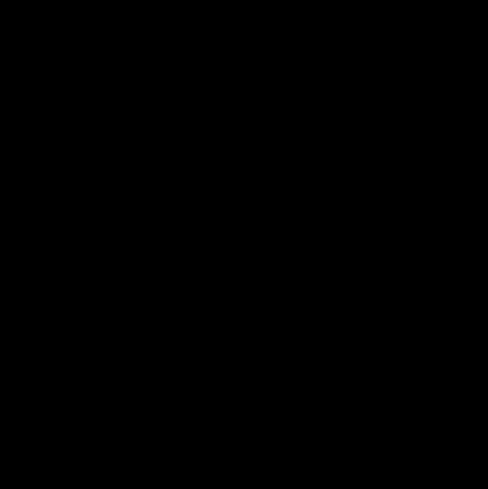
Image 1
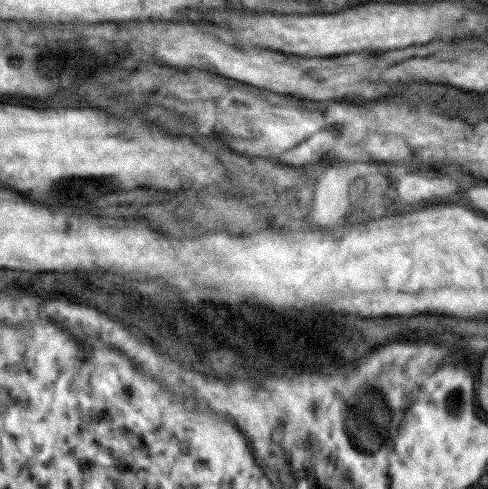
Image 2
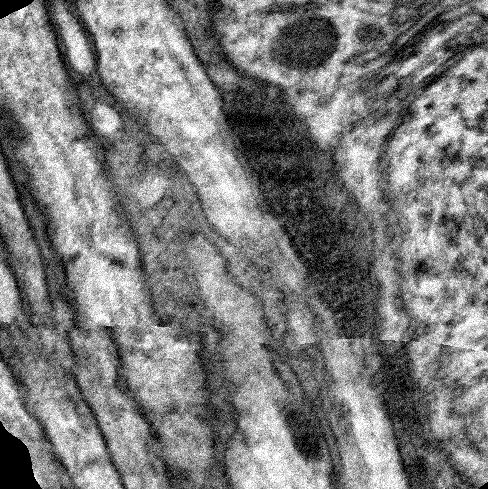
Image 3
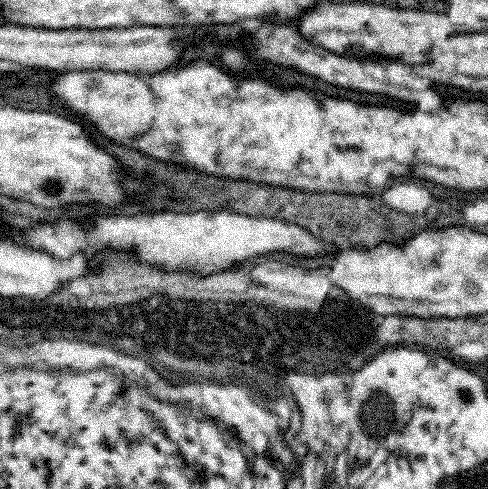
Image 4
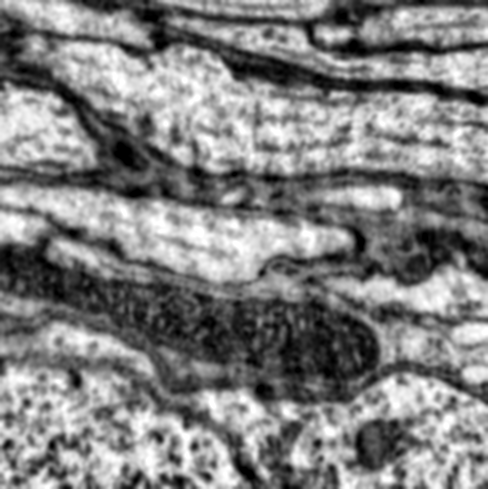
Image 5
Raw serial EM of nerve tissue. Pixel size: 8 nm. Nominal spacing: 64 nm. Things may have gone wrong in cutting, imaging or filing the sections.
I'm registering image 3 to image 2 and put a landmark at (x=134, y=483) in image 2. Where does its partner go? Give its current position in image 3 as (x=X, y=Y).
(x=481, y=200)

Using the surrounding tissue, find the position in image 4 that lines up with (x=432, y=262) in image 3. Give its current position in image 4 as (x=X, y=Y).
(x=120, y=402)

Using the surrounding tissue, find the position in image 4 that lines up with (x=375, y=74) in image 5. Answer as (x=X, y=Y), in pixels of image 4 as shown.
(x=366, y=79)

